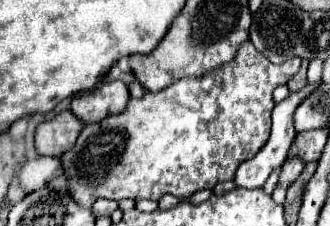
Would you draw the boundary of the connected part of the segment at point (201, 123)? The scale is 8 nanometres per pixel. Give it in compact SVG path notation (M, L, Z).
M247 40L237 56L221 68L207 72L203 78L181 78L161 92L147 92L139 100L129 100L127 108L117 116L107 116L97 124L85 124L73 150L59 160L67 176L67 192L81 206L91 208L97 198L109 200L159 200L163 194L185 198L197 190L213 188L217 182L233 180L241 162L253 158L271 134L271 112L275 106L273 90L287 84L297 74L301 58L291 58L283 64L271 64Z

